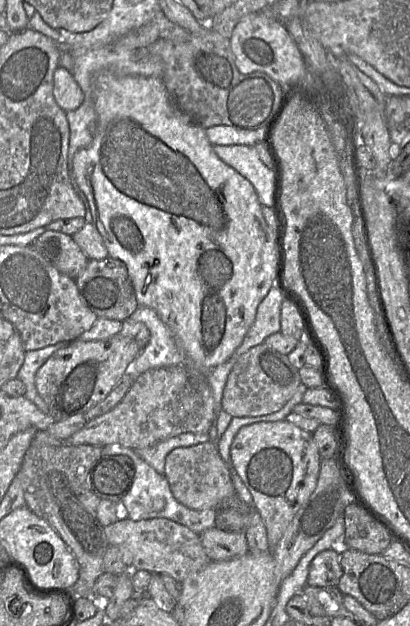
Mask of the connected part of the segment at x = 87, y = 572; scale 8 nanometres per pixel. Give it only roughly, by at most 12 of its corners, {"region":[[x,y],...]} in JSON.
{"region":[[31,443],[27,507],[77,560],[91,599],[108,548],[88,474],[94,445]]}

